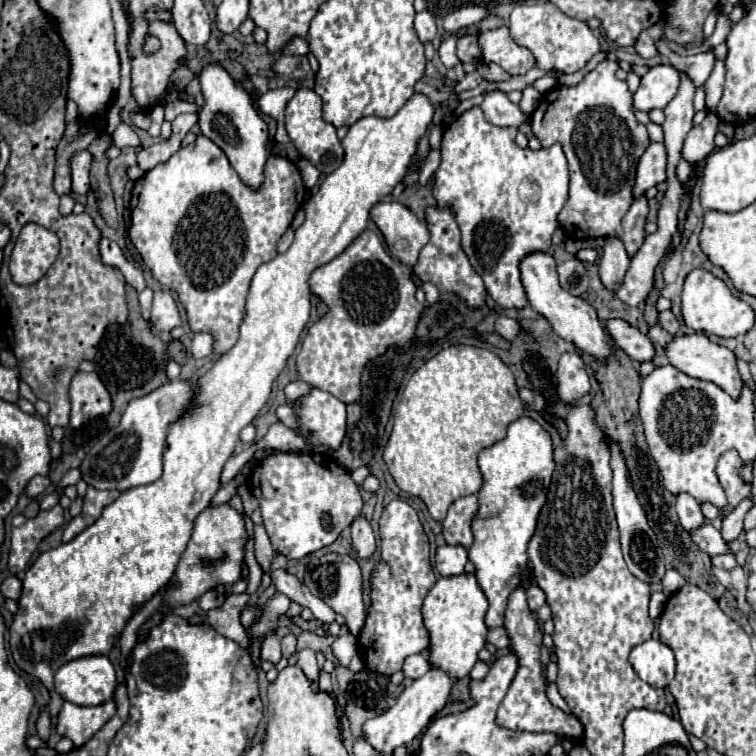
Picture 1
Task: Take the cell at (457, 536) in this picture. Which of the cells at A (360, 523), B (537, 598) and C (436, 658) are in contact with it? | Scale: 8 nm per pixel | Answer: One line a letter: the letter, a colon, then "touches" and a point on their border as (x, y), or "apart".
A: apart
B: apart
C: apart

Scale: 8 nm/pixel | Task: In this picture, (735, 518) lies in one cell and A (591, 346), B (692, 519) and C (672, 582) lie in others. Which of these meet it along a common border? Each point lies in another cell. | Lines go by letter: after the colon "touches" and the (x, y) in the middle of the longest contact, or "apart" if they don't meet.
A: apart
B: apart
C: apart

